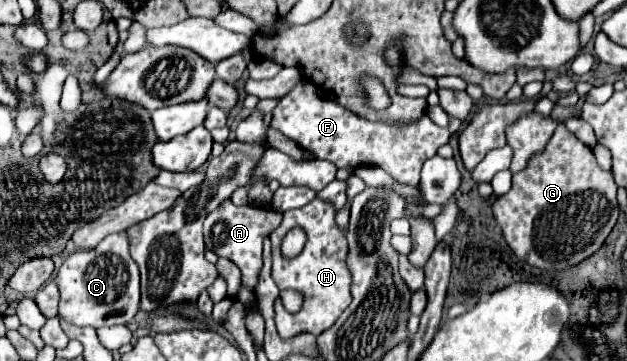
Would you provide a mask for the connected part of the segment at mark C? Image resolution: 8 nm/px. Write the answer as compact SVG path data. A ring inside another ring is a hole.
M123 232L107 236L93 250L77 250L59 268L55 278L61 302L59 316L73 326L117 326L127 324L139 310L139 268L129 256L129 242Z

